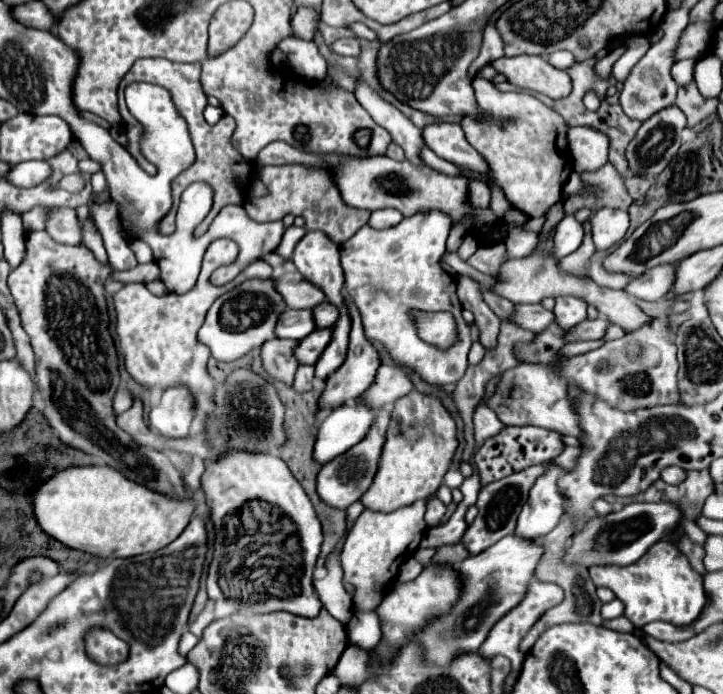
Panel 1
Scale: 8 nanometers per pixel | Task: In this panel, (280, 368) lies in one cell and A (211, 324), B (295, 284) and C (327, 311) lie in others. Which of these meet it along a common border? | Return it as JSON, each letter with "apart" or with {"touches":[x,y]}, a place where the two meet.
{"A":{"touches":[267,341]},"B":"apart","C":"apart"}

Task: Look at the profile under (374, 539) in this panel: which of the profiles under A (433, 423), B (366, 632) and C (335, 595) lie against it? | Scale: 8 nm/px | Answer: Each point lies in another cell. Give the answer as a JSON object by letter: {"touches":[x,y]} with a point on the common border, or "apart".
{"A":{"touches":[397,507]},"B":{"touches":[365,610]},"C":{"touches":[340,565]}}

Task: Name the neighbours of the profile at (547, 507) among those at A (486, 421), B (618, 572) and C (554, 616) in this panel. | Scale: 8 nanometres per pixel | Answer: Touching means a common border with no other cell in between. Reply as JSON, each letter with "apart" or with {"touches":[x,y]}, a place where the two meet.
{"A":"apart","B":"apart","C":{"touches":[552,528]}}

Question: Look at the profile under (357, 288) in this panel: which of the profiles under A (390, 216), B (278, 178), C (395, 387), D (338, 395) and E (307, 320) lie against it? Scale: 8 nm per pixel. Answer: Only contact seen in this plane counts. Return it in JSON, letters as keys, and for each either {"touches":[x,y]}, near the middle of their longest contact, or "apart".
{"A":{"touches":[385,228]},"B":{"touches":[353,235]},"C":{"touches":[403,366]},"D":{"touches":[359,318]},"E":"apart"}

